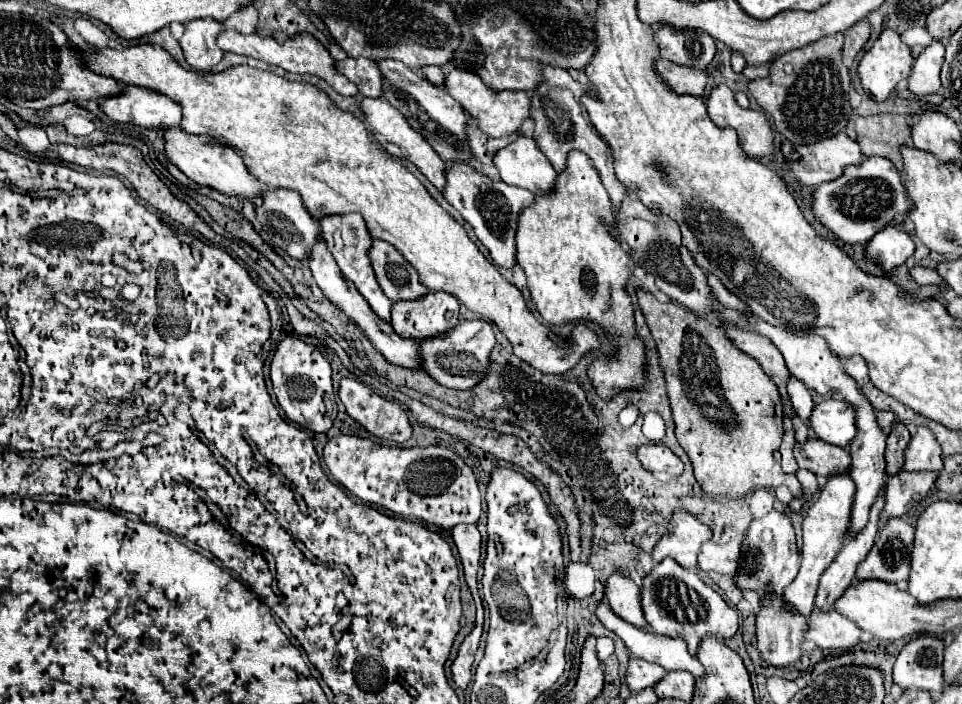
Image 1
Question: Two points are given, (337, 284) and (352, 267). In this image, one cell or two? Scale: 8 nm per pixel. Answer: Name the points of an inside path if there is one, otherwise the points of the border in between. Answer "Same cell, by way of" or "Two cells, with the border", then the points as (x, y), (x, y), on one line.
Two cells, with the border (330, 251), (343, 275), (348, 280), (351, 280), (357, 291), (364, 296)

